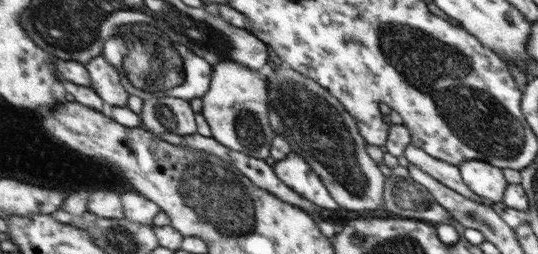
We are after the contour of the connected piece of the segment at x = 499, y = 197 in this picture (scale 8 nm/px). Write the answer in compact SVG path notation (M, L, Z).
M470 160L458 166L462 181L479 198L490 203L502 203L509 187L503 169L486 161Z

